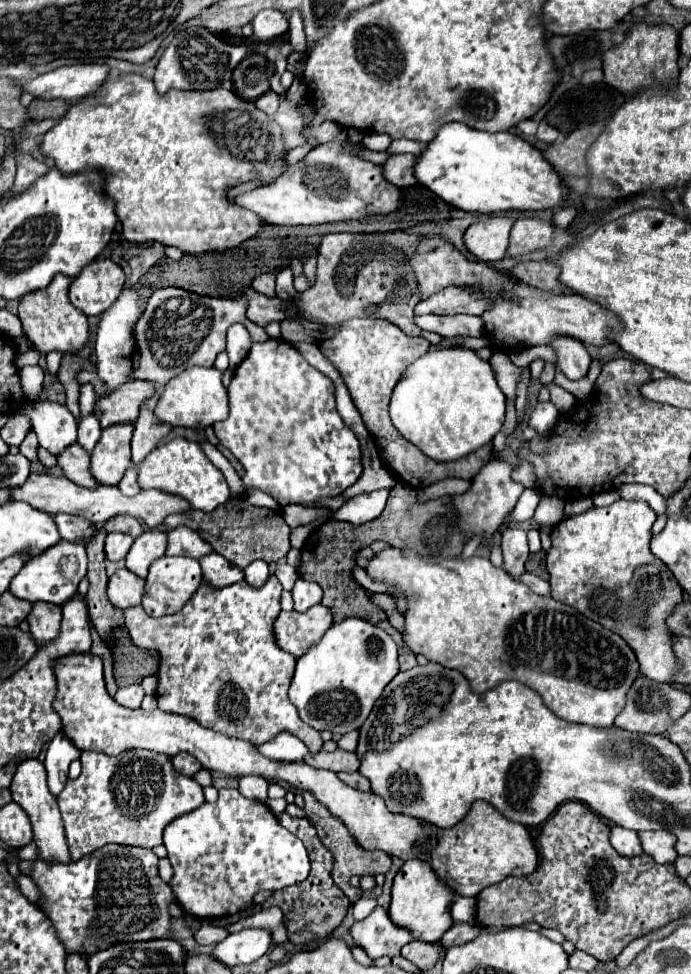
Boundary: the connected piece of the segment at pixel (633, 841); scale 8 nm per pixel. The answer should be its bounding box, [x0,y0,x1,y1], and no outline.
[610,825,642,857]

